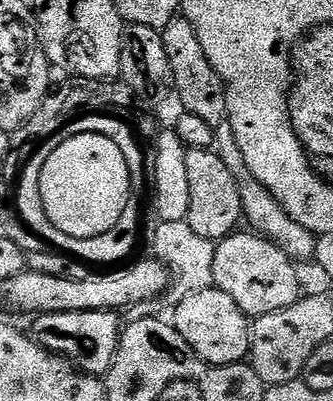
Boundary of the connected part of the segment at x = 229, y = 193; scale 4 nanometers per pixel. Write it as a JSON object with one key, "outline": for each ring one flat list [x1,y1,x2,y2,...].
{"outline":[[189,147,186,153,186,174,190,180,190,209,187,223,199,236,219,241,233,234,241,225,243,216,239,185,212,149]]}

